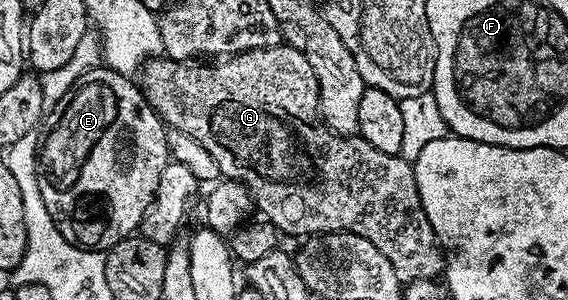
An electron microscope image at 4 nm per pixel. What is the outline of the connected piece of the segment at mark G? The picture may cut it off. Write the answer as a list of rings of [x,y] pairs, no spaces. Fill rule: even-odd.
[[[280,45],[269,49],[240,51],[238,55],[232,55],[216,63],[219,63],[216,67],[199,67],[203,65],[192,65],[187,61],[166,57],[149,59],[141,68],[141,76],[143,75],[141,90],[147,96],[148,103],[155,108],[155,112],[159,114],[160,119],[168,128],[188,134],[209,151],[209,156],[213,157],[217,165],[220,166],[220,173],[224,180],[239,182],[247,187],[254,206],[258,213],[260,211],[263,214],[260,216],[266,222],[274,225],[284,236],[310,237],[312,235],[327,235],[330,231],[357,233],[361,237],[373,241],[373,245],[377,245],[377,249],[381,249],[381,253],[385,253],[385,257],[389,257],[389,265],[393,265],[397,277],[404,284],[414,279],[435,279],[444,274],[445,251],[433,233],[433,225],[429,225],[423,212],[421,197],[417,193],[414,166],[400,154],[390,155],[381,153],[381,149],[373,149],[373,145],[369,145],[369,141],[365,141],[363,136],[358,133],[337,135],[328,129],[319,114],[319,78],[317,73],[313,73],[313,65],[309,65],[305,53],[286,45]]]

